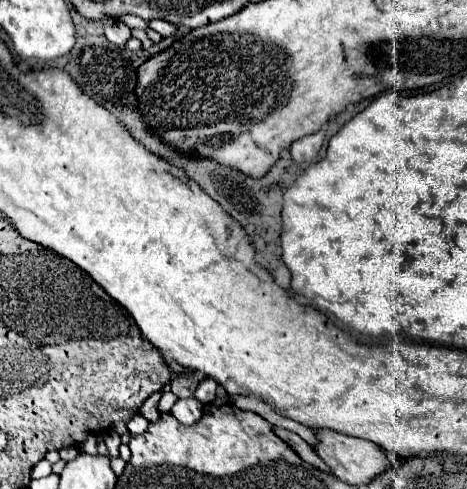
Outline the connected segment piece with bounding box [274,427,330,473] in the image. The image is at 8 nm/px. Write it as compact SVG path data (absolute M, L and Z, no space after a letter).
M274 427L274 433L276 433L284 443L288 443L288 445L300 455L300 459L304 459L306 463L310 463L312 467L316 467L316 469L320 469L320 471L324 471L324 473L330 473L328 465L324 465L324 461L314 453L314 449L312 449L300 435L296 435L296 433L288 431L288 429L282 429L282 427Z

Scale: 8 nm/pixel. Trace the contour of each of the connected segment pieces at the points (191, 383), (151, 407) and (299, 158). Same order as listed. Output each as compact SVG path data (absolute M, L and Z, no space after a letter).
M182 373L170 385L172 385L172 393L178 399L186 399L186 397L194 395L194 389L198 385L198 377L194 373Z
M160 391L154 393L154 395L150 395L150 397L142 403L140 415L146 417L148 421L158 421L158 419L160 419L160 413L158 413L158 399L160 399L160 397L162 397Z
M318 131L314 135L308 135L308 137L302 137L298 139L296 143L292 143L290 147L290 155L296 163L310 163L316 159L320 147L324 143L324 131Z

